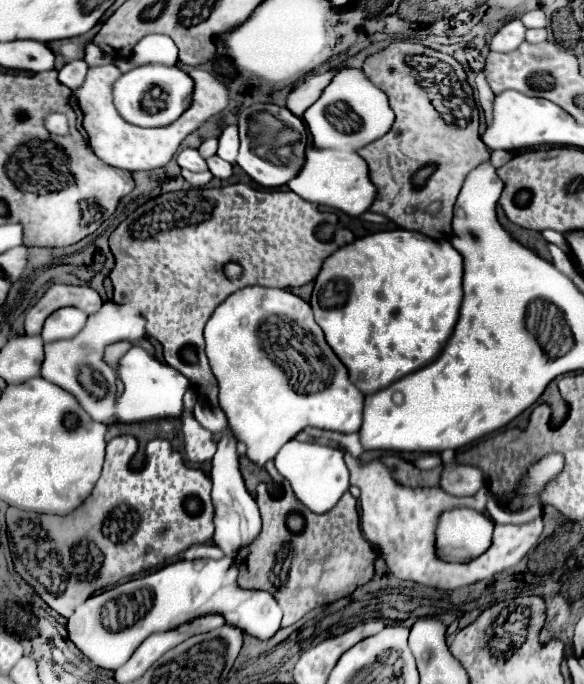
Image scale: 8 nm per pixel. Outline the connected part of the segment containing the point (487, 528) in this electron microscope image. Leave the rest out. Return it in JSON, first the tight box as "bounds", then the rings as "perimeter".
{"bounds":[436,508,494,562],"perimeter":[[[472,508],[442,512],[436,526],[436,556],[444,562],[470,562],[488,550],[494,524]]]}

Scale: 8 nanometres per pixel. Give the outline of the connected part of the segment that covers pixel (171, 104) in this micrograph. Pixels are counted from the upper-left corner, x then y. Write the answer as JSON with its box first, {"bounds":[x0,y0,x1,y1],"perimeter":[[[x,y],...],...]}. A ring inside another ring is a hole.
{"bounds":[114,64,192,128],"perimeter":[[[160,64],[138,66],[122,74],[114,84],[114,106],[118,114],[126,122],[142,128],[168,126],[188,108],[190,98],[192,98],[192,80],[186,72],[178,70],[176,66],[160,66]]]}

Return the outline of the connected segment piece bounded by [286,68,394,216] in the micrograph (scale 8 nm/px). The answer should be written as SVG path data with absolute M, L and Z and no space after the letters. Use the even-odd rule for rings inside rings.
M344 68L326 86L326 90L322 92L322 96L304 112L304 122L306 122L308 132L312 134L312 150L306 152L302 170L286 186L292 192L296 192L298 196L302 196L304 200L308 200L308 202L314 202L314 204L320 204L320 206L328 206L328 208L336 208L336 210L342 210L342 212L346 212L350 216L360 216L360 214L368 212L368 208L376 200L376 186L370 182L368 166L358 156L358 150L366 146L366 144L370 144L372 140L384 136L388 132L388 128L392 126L394 114L388 108L386 94L380 92L364 76L362 70Z

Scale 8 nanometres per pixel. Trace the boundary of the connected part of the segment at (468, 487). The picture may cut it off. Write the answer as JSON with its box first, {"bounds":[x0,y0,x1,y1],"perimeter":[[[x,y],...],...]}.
{"bounds":[440,458,484,496],"perimeter":[[[446,458],[440,486],[454,496],[474,496],[484,486],[484,474],[476,466],[462,466]]]}

